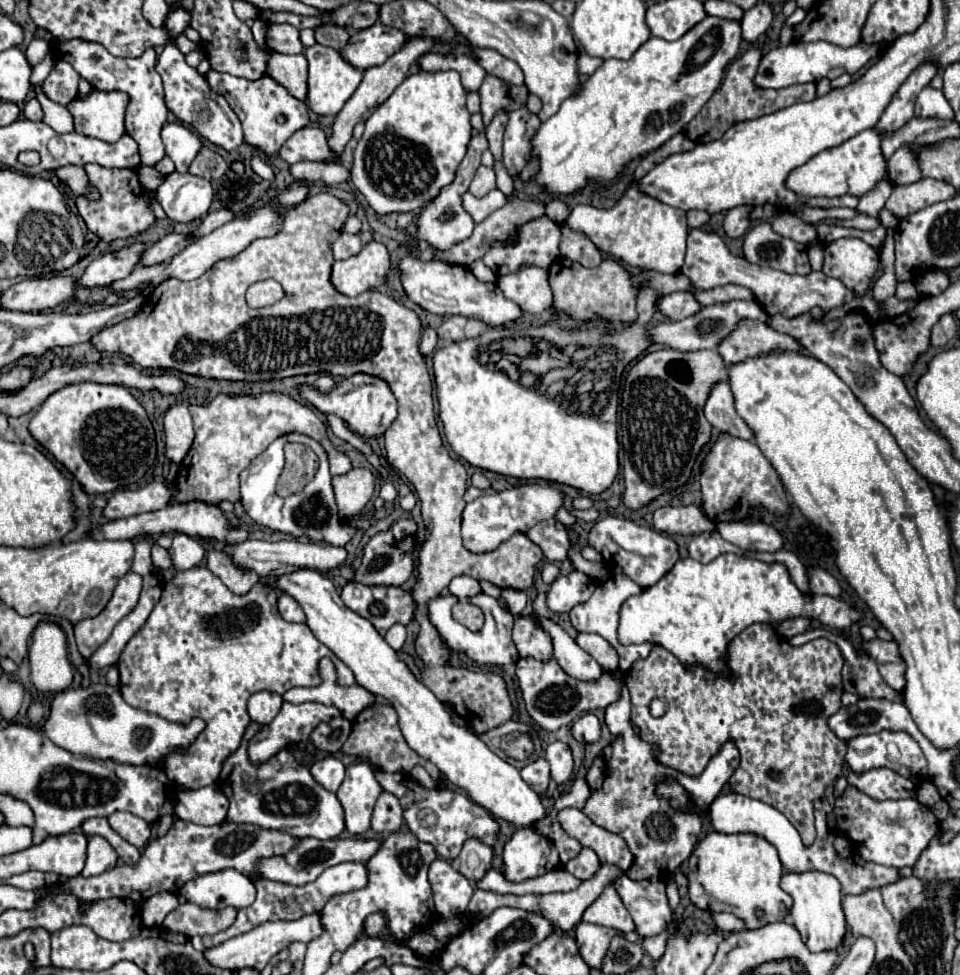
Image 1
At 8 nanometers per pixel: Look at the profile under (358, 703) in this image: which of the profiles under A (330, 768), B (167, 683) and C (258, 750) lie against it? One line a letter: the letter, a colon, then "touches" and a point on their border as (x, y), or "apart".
A: apart
B: touches (320, 677)
C: touches (313, 701)

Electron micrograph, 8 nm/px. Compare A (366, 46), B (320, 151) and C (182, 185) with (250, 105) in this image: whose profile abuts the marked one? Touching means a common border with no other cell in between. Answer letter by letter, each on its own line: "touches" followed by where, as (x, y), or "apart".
A: apart
B: touches (289, 137)
C: apart

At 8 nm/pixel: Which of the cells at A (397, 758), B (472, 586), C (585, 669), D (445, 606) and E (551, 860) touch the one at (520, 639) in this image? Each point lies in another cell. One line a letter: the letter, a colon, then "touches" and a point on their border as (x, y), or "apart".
A: apart
B: apart
C: touches (547, 634)
D: touches (513, 640)
E: apart

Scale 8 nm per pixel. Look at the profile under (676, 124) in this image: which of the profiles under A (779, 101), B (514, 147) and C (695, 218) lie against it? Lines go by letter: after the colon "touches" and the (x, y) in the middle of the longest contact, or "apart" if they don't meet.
A: touches (711, 94)
B: touches (531, 139)
C: apart

